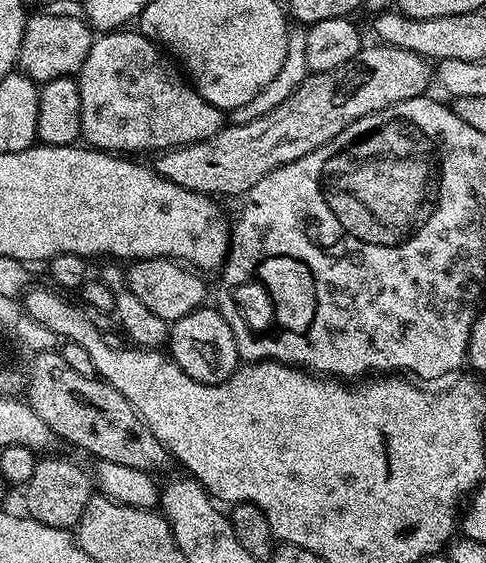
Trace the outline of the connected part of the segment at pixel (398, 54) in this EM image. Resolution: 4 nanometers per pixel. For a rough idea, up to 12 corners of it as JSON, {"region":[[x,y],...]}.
{"region":[[361,47],[274,110],[155,157],[206,196],[243,197],[346,126],[434,84],[425,57]]}

